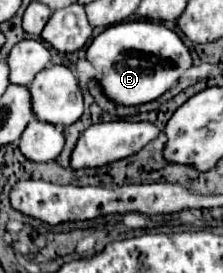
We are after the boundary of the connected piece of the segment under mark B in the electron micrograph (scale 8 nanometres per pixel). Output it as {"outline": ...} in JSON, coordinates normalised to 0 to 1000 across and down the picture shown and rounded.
{"outline":[[[561,77],[480,99],[390,172],[390,223],[444,260],[471,348],[552,385],[632,385],[722,355],[865,231],[812,136],[704,77]]]}

